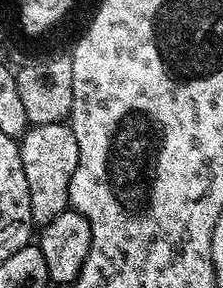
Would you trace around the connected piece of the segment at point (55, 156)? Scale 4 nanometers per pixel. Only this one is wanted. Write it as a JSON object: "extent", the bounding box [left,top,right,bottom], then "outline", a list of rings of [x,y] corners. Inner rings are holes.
{"extent":[18,122,78,224],"outline":[[[69,122],[33,125],[21,136],[18,148],[20,161],[24,165],[24,177],[28,177],[32,217],[35,224],[48,224],[70,207],[72,173],[76,173],[78,164],[76,133],[70,128]]]}

